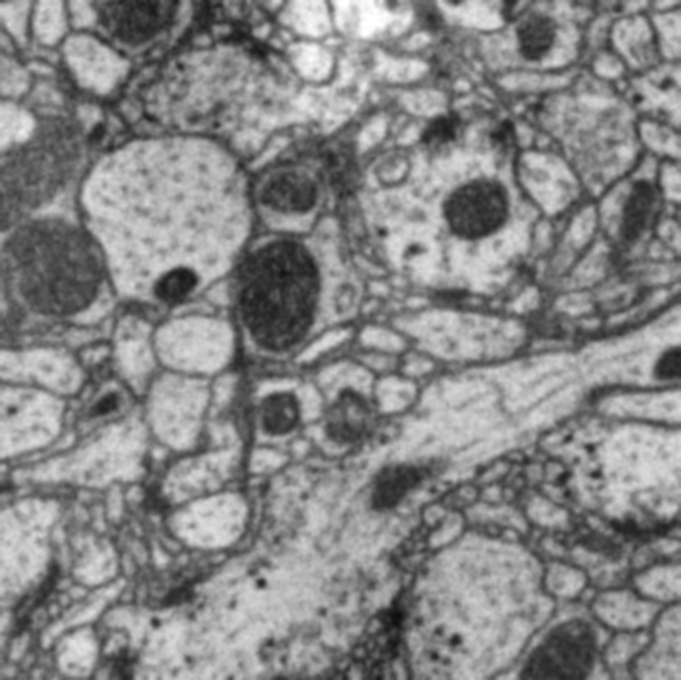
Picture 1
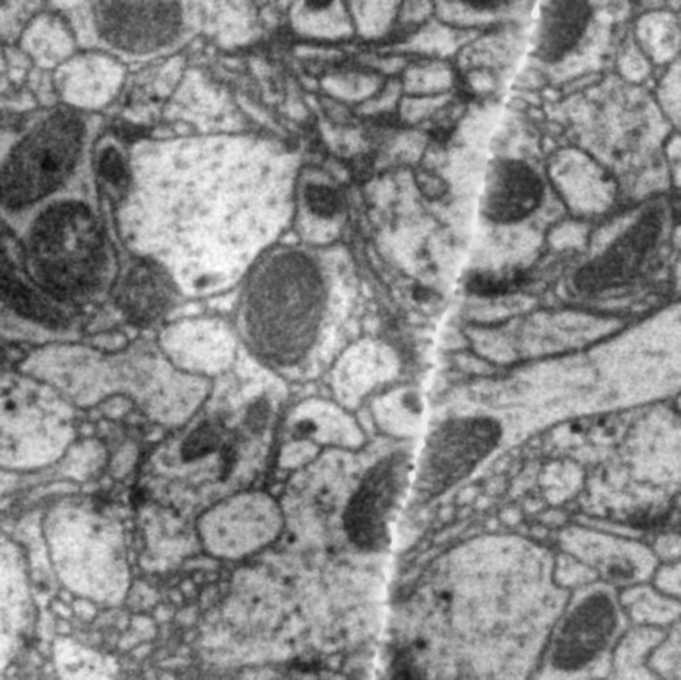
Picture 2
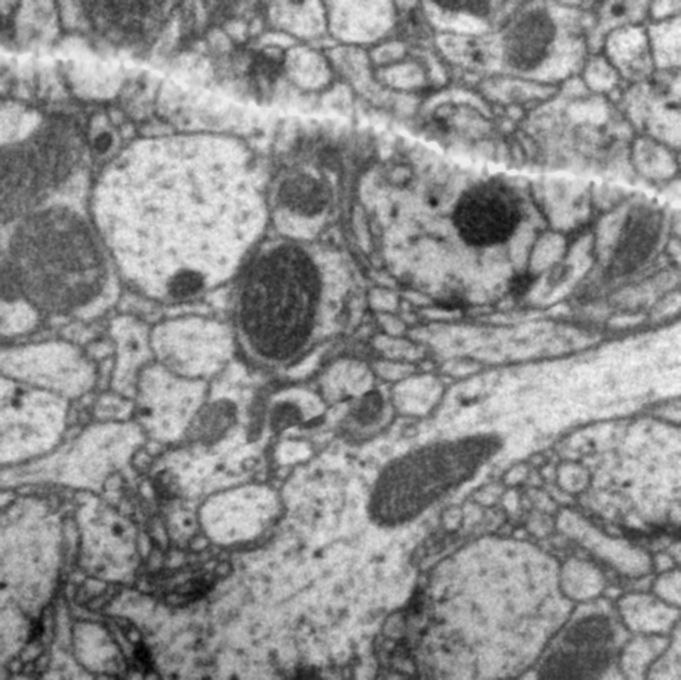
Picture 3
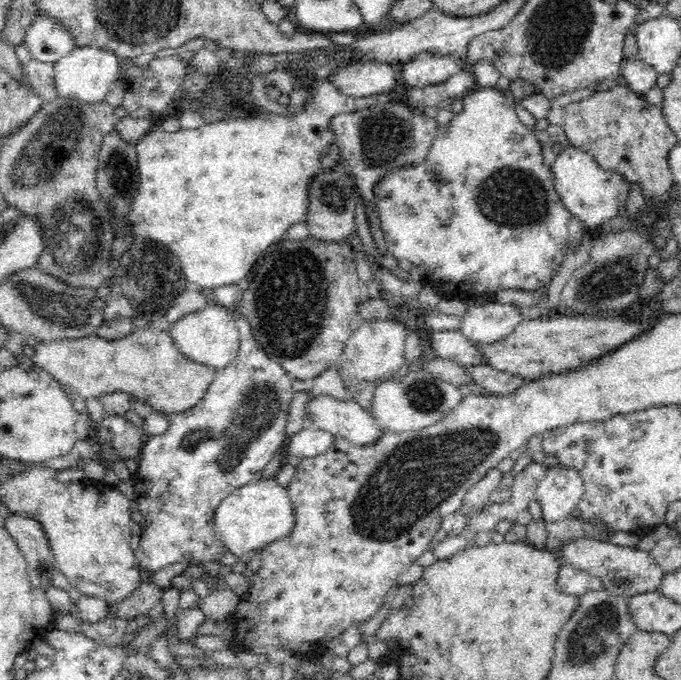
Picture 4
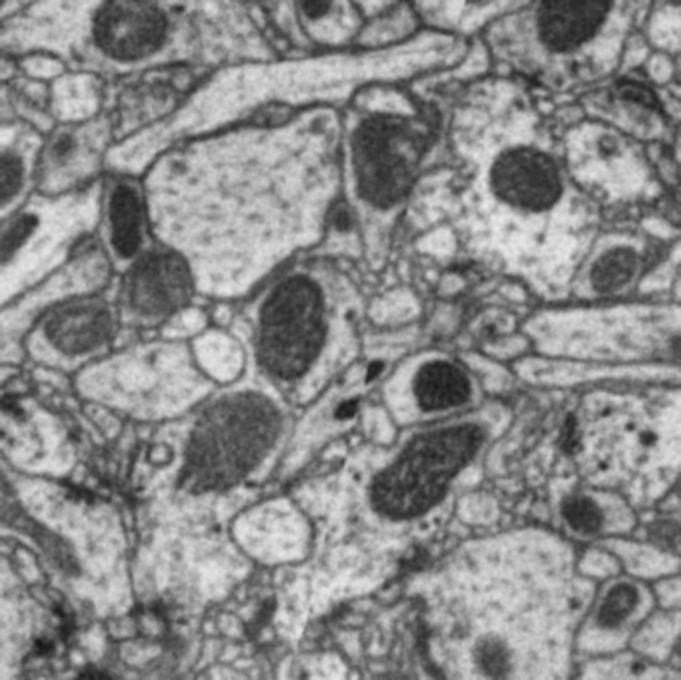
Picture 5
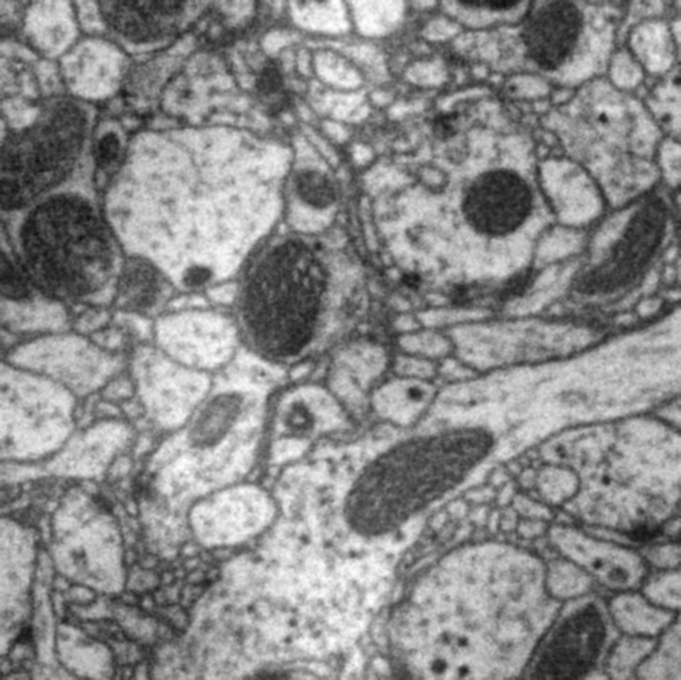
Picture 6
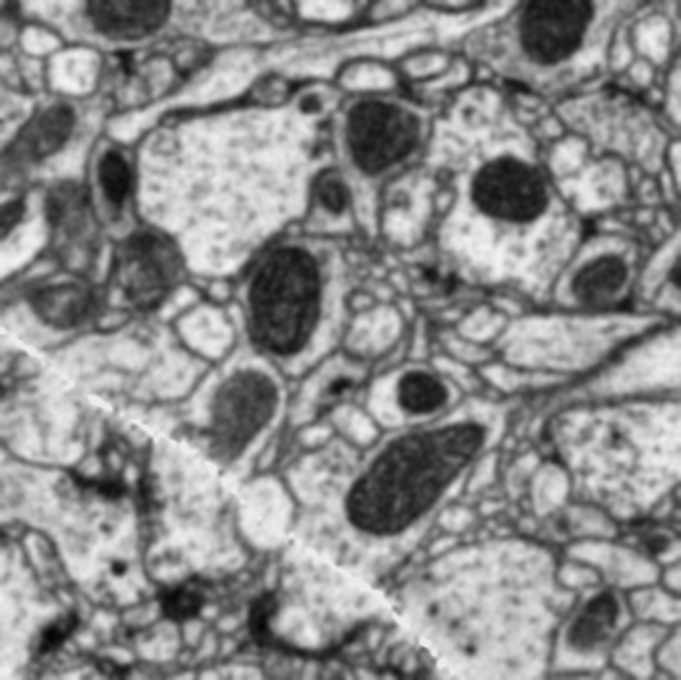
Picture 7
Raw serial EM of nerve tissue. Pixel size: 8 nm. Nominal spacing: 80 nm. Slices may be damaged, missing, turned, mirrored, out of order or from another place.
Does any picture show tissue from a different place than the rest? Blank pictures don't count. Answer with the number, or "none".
none

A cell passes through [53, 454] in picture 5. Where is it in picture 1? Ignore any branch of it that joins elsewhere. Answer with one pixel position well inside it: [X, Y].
[1, 421]

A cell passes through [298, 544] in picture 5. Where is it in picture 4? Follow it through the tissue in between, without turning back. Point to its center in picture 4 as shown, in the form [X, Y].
[252, 516]

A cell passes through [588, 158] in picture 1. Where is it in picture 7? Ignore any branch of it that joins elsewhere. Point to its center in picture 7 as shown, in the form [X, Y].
[617, 123]

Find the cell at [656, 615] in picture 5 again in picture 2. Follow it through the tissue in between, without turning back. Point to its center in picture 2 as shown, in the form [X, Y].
[630, 671]

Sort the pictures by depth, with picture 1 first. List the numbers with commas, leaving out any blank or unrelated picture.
1, 3, 6, 2, 4, 7, 5

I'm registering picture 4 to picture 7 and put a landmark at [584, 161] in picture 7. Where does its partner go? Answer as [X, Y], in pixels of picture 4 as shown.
[593, 167]

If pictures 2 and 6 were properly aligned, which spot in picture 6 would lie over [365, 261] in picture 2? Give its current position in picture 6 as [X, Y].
[367, 253]

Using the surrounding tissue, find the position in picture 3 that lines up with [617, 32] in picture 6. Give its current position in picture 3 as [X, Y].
[598, 35]

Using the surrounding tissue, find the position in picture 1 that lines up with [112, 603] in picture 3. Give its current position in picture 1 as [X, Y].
[101, 613]

